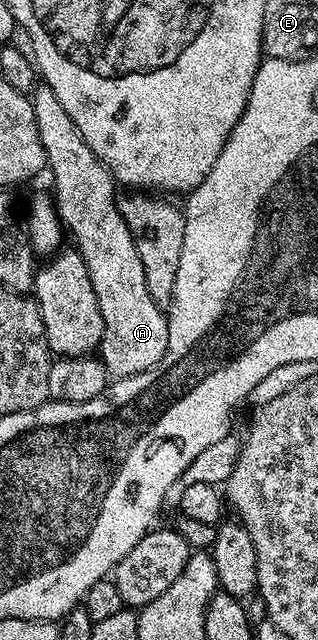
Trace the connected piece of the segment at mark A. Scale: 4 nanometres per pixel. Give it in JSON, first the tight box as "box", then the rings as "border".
{"box":[30,84,168,379],"border":[[[37,84],[30,94],[34,123],[38,123],[38,139],[42,139],[42,147],[46,151],[47,168],[52,169],[52,181],[56,184],[54,204],[60,216],[63,228],[72,232],[74,248],[82,255],[88,268],[90,283],[94,283],[94,295],[98,295],[98,307],[104,320],[104,334],[100,340],[98,356],[108,368],[113,378],[119,379],[138,375],[147,369],[153,369],[166,355],[168,342],[168,319],[165,310],[150,299],[150,291],[146,291],[146,271],[142,271],[142,259],[138,259],[138,247],[134,247],[134,239],[130,235],[130,227],[116,206],[118,200],[118,182],[112,172],[100,162],[98,155],[90,151],[88,144],[82,139],[78,127],[74,127],[74,119],[66,112],[66,107],[58,103],[58,95],[46,84]]]}

